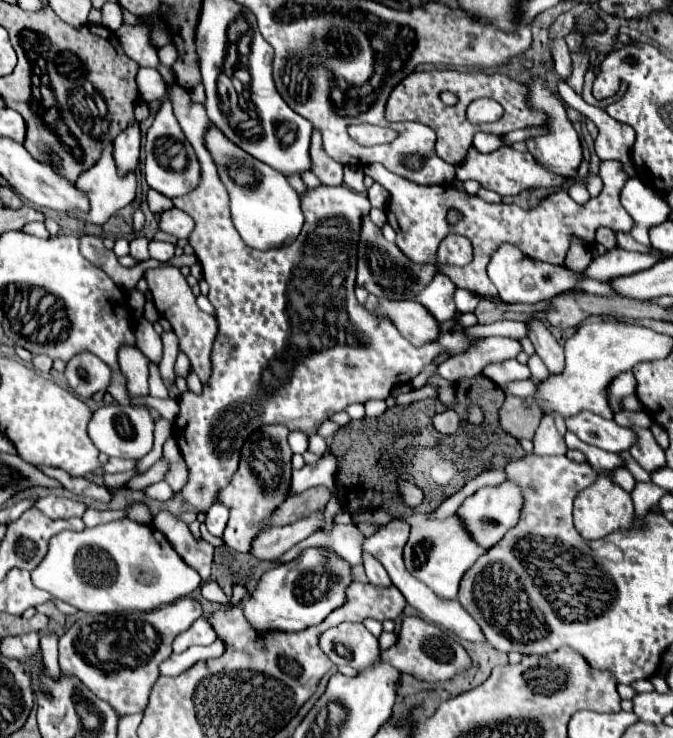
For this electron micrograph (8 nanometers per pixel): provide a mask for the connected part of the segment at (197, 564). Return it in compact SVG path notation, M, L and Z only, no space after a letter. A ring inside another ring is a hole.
M159 512L153 518L153 526L159 532L163 532L165 538L169 538L173 550L183 558L183 562L195 568L199 576L203 578L203 582L207 582L211 574L211 566L213 566L215 548L205 540L197 540L191 534L189 526L179 522L171 512Z

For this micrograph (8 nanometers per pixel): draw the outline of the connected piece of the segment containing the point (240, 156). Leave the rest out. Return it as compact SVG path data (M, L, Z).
M215 126L207 130L207 150L211 150L211 156L219 166L219 176L225 188L229 190L231 218L245 244L257 250L269 250L269 248L279 248L283 244L291 244L303 228L303 212L297 192L289 186L283 174L247 156L223 134L219 134Z

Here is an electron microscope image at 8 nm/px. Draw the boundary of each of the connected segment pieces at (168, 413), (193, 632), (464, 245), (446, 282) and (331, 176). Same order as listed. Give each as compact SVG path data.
M129 396L131 402L135 405L146 405L157 410L160 415L171 423L174 422L176 416L179 413L178 402L175 399L166 398L160 399L152 396L146 396L141 398L133 398Z
M199 618L197 622L193 622L193 626L185 632L181 632L175 640L173 640L173 652L183 652L187 650L189 646L193 644L201 644L201 646L207 646L207 644L213 644L217 638L215 638L215 632L211 630L211 624L203 618Z
M449 234L439 246L439 262L465 266L471 262L471 258L473 258L473 246L465 236Z
M435 274L433 280L413 296L413 300L423 304L437 322L447 322L457 316L453 294L455 284L449 278L443 278L443 274Z
M315 128L311 136L311 162L313 162L313 174L327 186L341 186L343 184L343 166L329 158L323 150L321 132Z

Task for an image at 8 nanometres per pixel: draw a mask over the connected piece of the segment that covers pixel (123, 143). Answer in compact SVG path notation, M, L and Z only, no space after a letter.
M131 122L127 130L123 130L115 142L115 162L119 166L119 172L125 174L127 170L135 170L139 162L139 146L141 146L141 128L139 122Z

